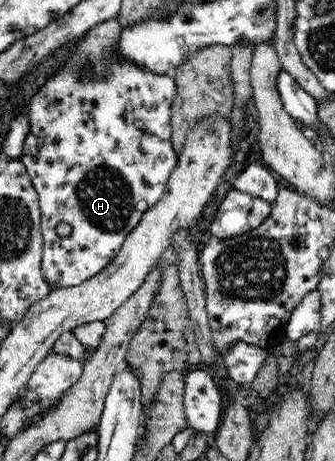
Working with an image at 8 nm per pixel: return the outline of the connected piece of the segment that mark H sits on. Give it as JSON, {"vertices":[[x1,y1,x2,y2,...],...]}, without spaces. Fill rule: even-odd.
{"vertices":[[117,19,107,20,107,23,98,23,91,28,89,35,81,40,75,47,73,55,69,55,65,67,59,71,59,75,51,77,31,99,29,108,29,135,25,137,20,160,26,165,28,176,38,193,38,203,41,211,41,234,43,234,43,253,41,255,41,270,43,276,54,288,74,288,81,285,90,277,97,276,109,265,113,258,121,251,127,235,140,225,143,215,152,206,155,206,167,189,168,178,178,159,178,154,172,145,172,127,170,114,173,101,176,97,176,82,165,75,153,74,145,70,141,65,135,65,134,61,127,61,126,57,120,57,116,51,117,42,120,40,123,26],[66,222,71,226,69,236,61,237,55,232,57,224]]}

